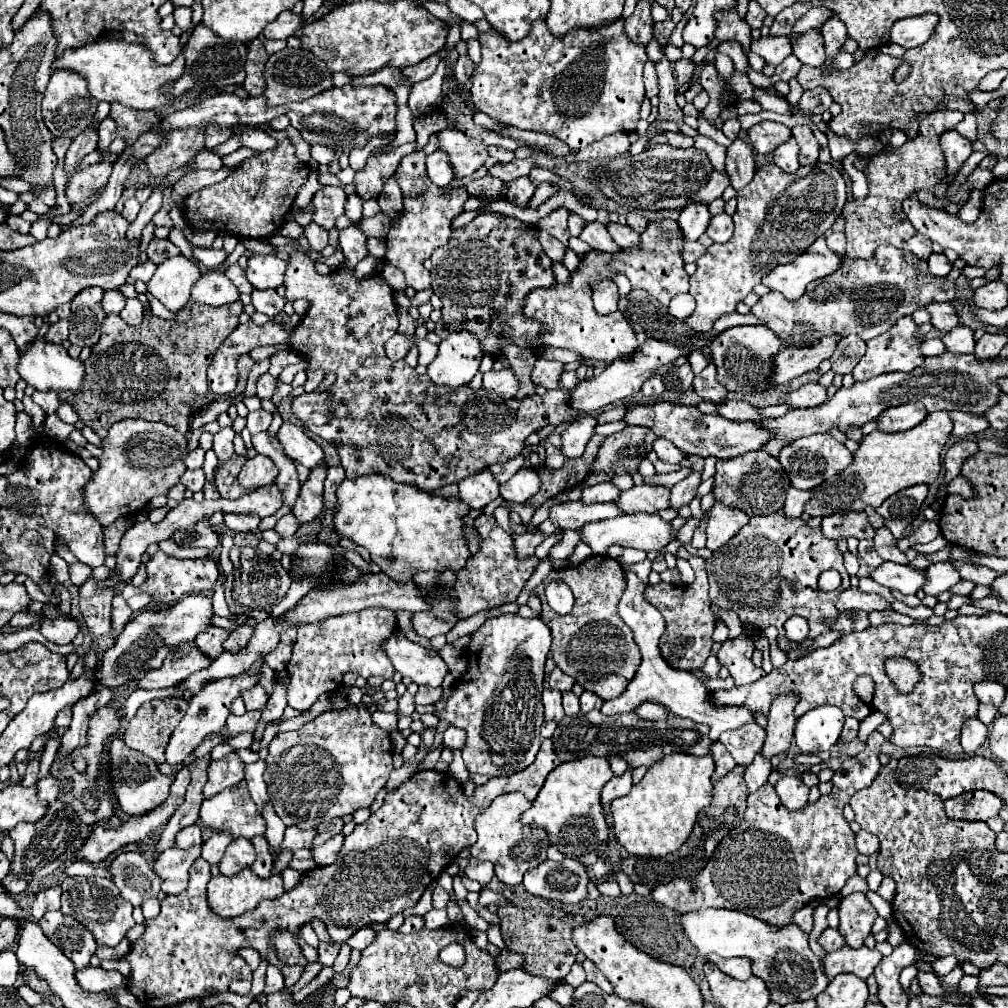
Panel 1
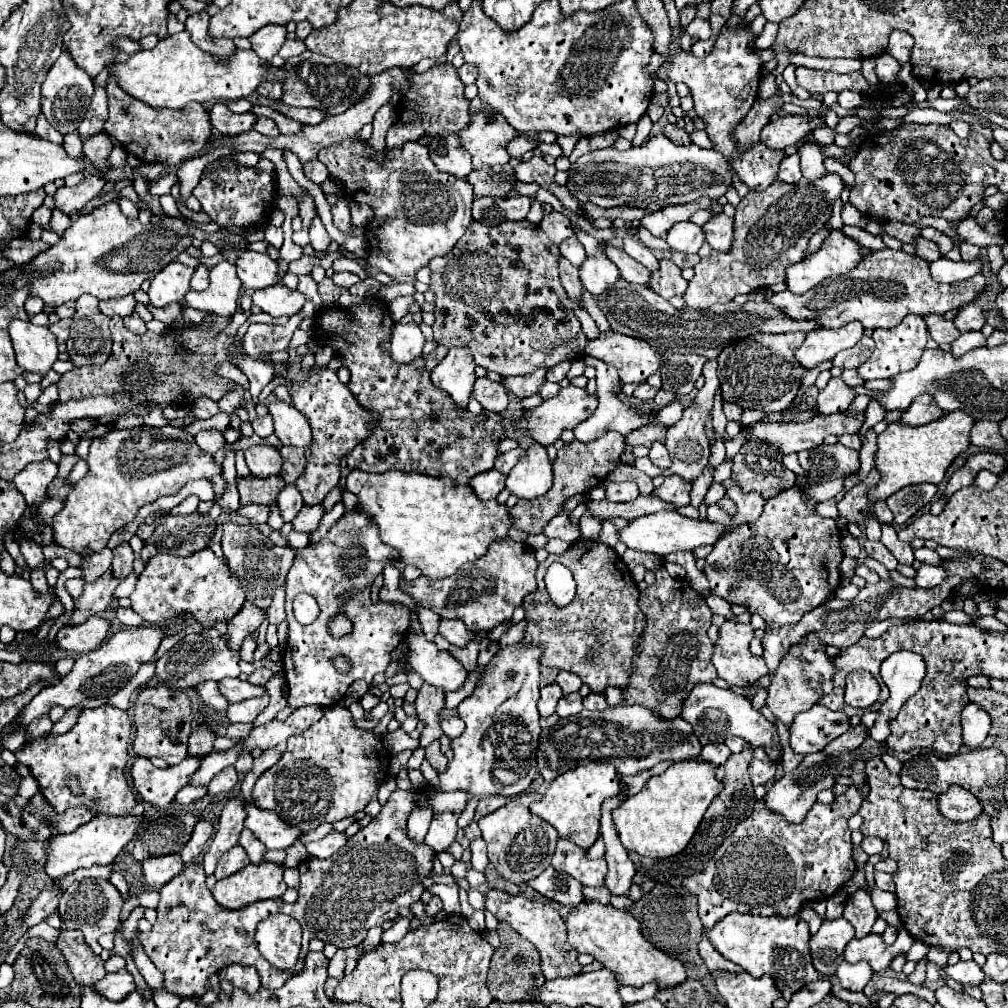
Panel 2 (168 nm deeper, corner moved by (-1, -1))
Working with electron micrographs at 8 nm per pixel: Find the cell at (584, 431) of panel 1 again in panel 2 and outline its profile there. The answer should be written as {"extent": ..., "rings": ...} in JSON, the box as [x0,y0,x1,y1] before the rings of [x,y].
{"extent":[574,355,656,441],"rings":[[[588,355],[584,357],[584,363],[596,367],[598,409],[592,413],[592,417],[588,417],[586,421],[578,423],[578,427],[574,429],[574,435],[576,435],[578,441],[592,441],[592,439],[598,439],[598,437],[602,437],[606,431],[618,431],[622,437],[626,437],[630,431],[654,423],[656,411],[652,411],[652,413],[640,413],[640,411],[634,409],[632,403],[626,403],[624,399],[620,399],[620,395],[618,395],[618,385],[620,385],[620,383],[618,383],[618,371],[616,371],[614,365],[604,363],[604,361],[600,361],[600,359],[594,359],[594,357],[588,357]]]}

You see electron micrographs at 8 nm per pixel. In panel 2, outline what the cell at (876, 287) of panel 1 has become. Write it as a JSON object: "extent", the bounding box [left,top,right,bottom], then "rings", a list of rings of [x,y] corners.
{"extent":[768,249,982,329],"rings":[[[884,249],[868,253],[854,271],[824,279],[804,295],[794,295],[786,289],[768,301],[782,307],[786,315],[794,319],[814,319],[820,323],[820,327],[842,327],[850,321],[860,321],[864,329],[892,329],[906,315],[944,315],[950,309],[970,303],[982,291],[982,285],[982,273],[950,285],[936,283],[930,277],[928,261],[904,251]]]}

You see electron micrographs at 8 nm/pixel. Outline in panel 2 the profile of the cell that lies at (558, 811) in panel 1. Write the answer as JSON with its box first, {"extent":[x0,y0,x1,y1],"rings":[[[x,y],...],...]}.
{"extent":[530,763,622,849],"rings":[[[588,763],[562,773],[548,785],[548,791],[540,801],[530,805],[530,811],[548,821],[562,839],[570,839],[580,847],[590,849],[600,835],[600,805],[608,797],[622,793],[620,777],[610,763]]]}

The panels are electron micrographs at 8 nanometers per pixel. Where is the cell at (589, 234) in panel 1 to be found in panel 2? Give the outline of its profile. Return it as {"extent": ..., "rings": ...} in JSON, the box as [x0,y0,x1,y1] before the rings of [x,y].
{"extent":[610,245,650,287],"rings":[[[610,245],[610,259],[614,261],[614,265],[618,267],[620,271],[620,277],[628,283],[638,283],[638,285],[644,285],[648,287],[650,283],[650,271],[646,271],[646,267],[642,267],[638,261],[630,259],[622,249],[616,249]]]}

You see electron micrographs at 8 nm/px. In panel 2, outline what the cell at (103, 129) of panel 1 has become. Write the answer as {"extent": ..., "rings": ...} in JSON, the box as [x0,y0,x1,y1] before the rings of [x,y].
{"extent":[82,133,112,177],"rings":[[[98,133],[98,135],[90,135],[86,139],[82,139],[84,145],[84,155],[92,161],[92,165],[96,167],[96,171],[104,177],[108,171],[112,171],[110,163],[108,163],[108,155],[112,153],[112,143],[108,139],[108,135]]]}

